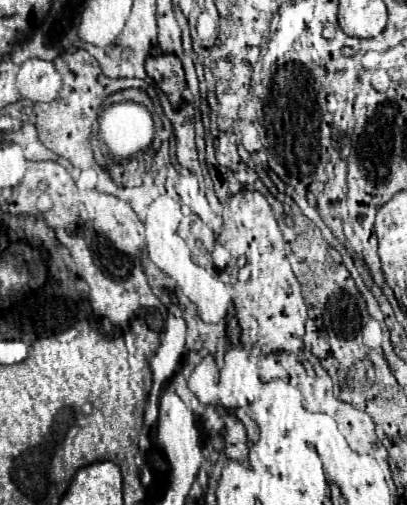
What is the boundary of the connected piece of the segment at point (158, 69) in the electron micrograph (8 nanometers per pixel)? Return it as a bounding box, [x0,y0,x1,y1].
[145,52,185,108]

